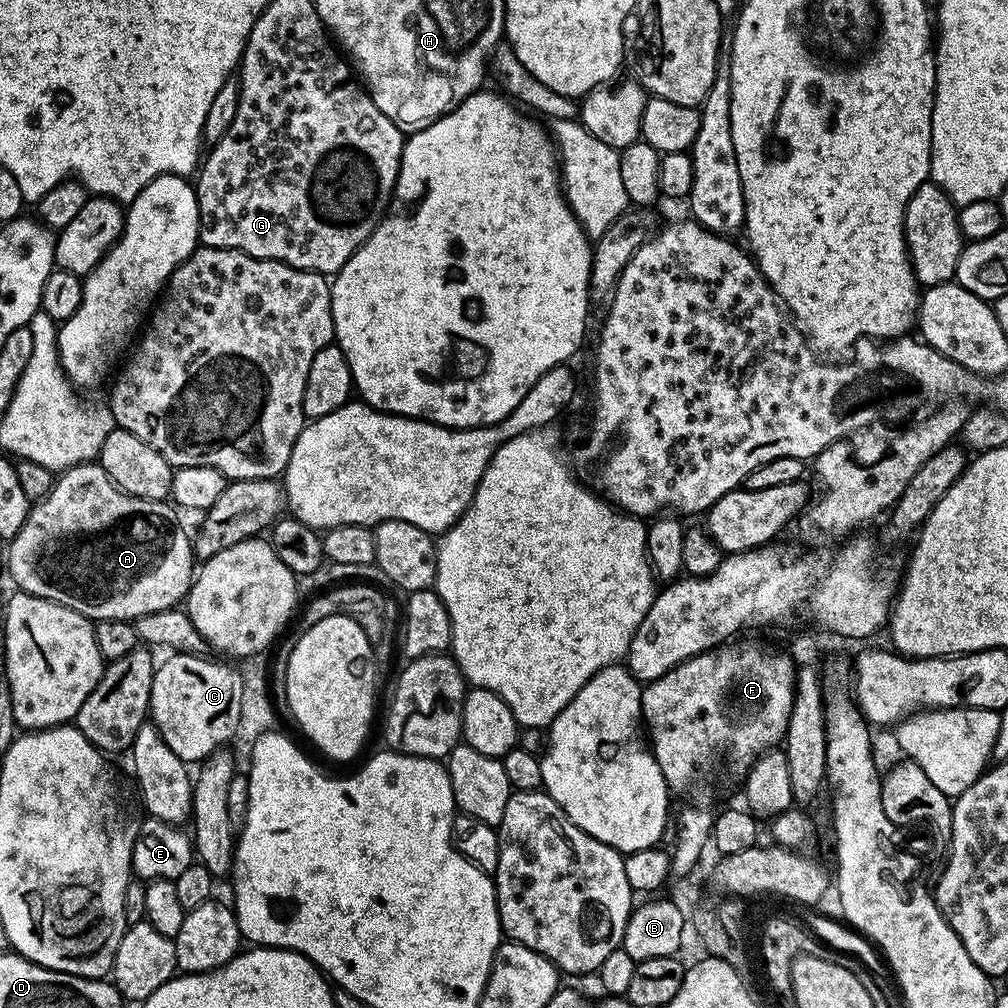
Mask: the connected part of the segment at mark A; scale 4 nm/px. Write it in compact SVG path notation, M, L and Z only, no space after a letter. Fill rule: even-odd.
M85 462L76 464L74 467L67 469L55 477L50 494L46 494L44 500L38 500L33 503L26 522L22 530L7 545L8 548L8 572L12 575L12 580L16 583L15 587L21 592L29 592L38 598L46 598L66 606L70 610L78 610L78 614L88 617L95 622L98 620L127 620L134 622L140 616L154 614L158 610L177 607L187 597L189 588L192 587L194 579L194 544L184 533L182 525L176 521L177 509L171 503L163 500L143 500L134 498L126 494L120 488L116 487L115 482L104 473L103 468L96 462Z

